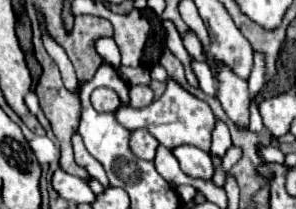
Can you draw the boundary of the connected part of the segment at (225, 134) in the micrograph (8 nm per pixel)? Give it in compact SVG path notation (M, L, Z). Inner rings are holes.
M217 121L215 129L213 129L213 145L211 145L211 155L215 157L223 157L227 153L227 149L231 147L231 137L229 137L229 129L223 121Z

